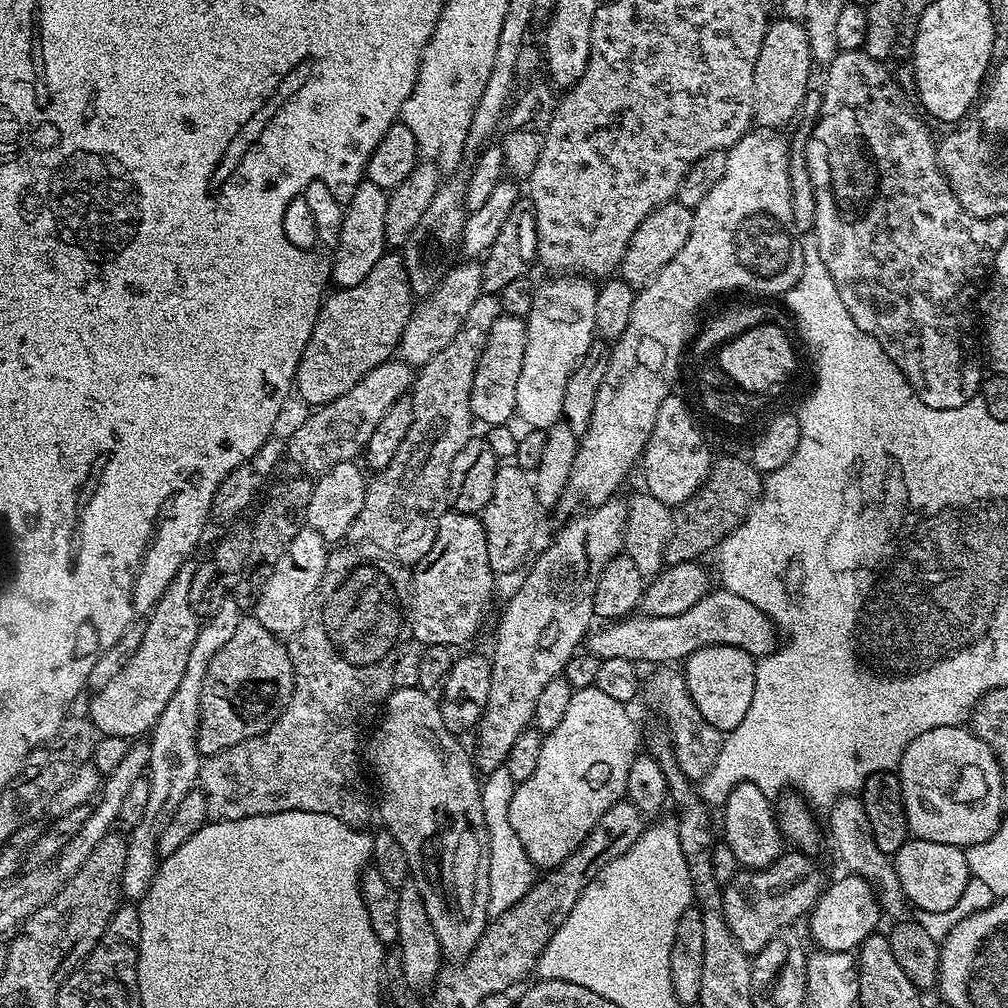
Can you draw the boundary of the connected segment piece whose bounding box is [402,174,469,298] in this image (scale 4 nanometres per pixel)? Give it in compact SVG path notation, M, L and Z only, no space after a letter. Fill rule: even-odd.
M452 174L441 183L438 194L434 194L434 202L430 202L430 210L422 214L418 226L414 226L414 234L404 244L402 255L404 265L410 278L412 295L423 298L444 283L444 275L454 266L458 256L458 245L464 233L464 223L468 220L468 209L464 207L467 179L460 174Z

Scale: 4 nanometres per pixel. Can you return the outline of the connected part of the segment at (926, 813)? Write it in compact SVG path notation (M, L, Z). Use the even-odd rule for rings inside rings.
M942 726L918 734L902 754L898 765L902 802L906 810L909 833L917 840L953 844L963 850L972 844L986 842L998 831L1000 815L1006 812L1002 802L1002 774L995 754L984 742L964 726Z

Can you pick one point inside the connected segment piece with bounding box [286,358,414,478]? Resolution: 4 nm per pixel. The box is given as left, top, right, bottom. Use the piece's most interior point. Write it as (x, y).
(339, 431)

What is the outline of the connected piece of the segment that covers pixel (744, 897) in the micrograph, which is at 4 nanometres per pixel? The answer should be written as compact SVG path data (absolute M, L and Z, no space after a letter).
M799 850L785 851L769 868L741 870L730 883L723 885L724 917L734 942L749 954L761 952L770 941L793 927L799 916L807 917L816 907L826 879L816 869L811 855Z

